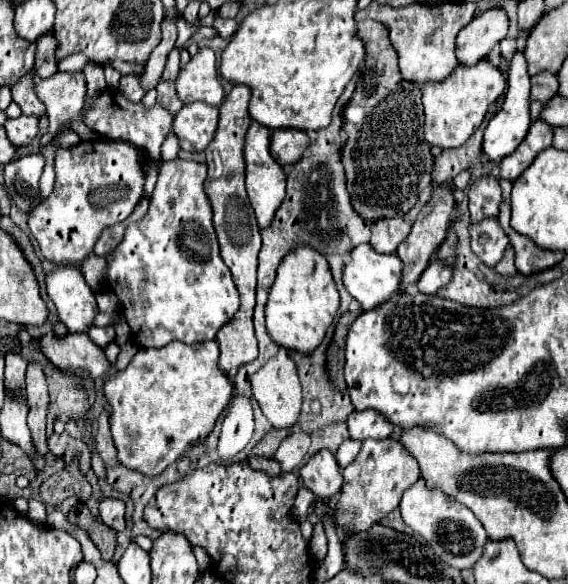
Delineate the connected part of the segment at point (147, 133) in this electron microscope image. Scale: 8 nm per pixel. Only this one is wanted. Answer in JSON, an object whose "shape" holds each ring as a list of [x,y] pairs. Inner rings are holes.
{"shape":[[[105,89],[87,109],[85,113],[85,125],[89,129],[93,129],[99,135],[105,135],[109,139],[115,141],[127,141],[139,149],[145,149],[151,157],[151,163],[145,167],[147,173],[147,181],[145,181],[145,197],[149,197],[153,193],[155,187],[155,169],[159,167],[161,161],[161,143],[167,137],[169,129],[171,129],[171,121],[173,117],[159,105],[155,105],[153,109],[145,109],[141,103],[131,103],[127,97],[123,97],[117,89]]]}

